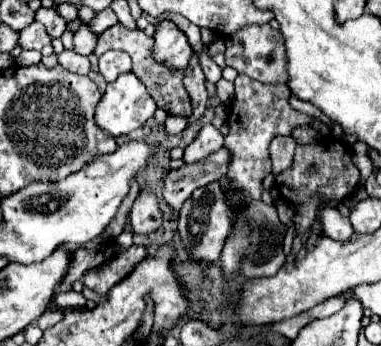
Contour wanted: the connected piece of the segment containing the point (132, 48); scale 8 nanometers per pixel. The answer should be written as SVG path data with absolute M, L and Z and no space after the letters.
M116 24L112 28L108 28L106 32L102 32L98 36L98 46L94 50L96 56L102 56L106 50L124 50L130 54L132 58L132 72L142 80L142 84L148 88L150 96L154 98L154 102L158 104L158 108L162 108L164 112L172 114L172 116L184 116L188 118L192 114L192 104L190 104L190 96L184 90L184 70L174 70L168 66L162 66L156 62L156 58L152 56L152 48L154 48L154 38L146 36L144 30L136 28L136 30L128 30L122 24Z

